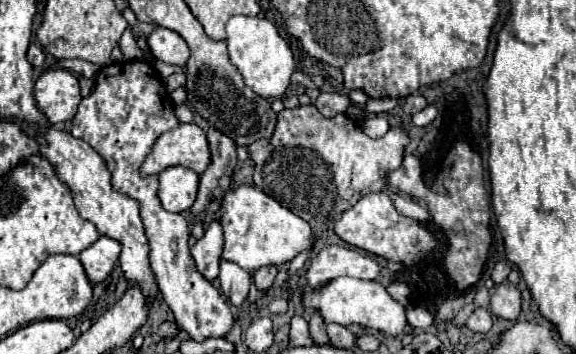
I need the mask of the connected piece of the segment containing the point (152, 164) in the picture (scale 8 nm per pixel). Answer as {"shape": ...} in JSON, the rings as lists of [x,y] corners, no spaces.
{"shape":[[[182,123],[156,139],[150,155],[140,167],[140,175],[158,175],[172,165],[188,167],[200,175],[208,163],[210,153],[204,131],[194,123]]]}

